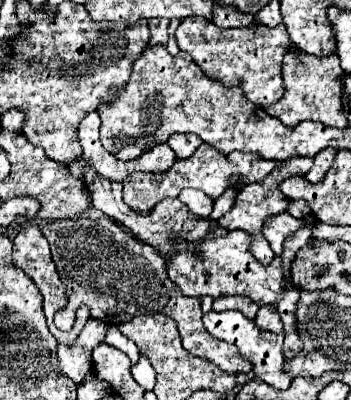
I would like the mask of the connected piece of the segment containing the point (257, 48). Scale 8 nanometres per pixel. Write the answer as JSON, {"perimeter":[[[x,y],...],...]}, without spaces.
{"perimeter":[[[189,18],[181,20],[177,32],[179,48],[195,60],[195,64],[213,80],[221,80],[227,88],[239,86],[247,100],[265,108],[283,96],[281,62],[283,54],[293,46],[285,24],[269,28],[265,24],[251,24],[245,28],[217,28],[211,20]]]}

